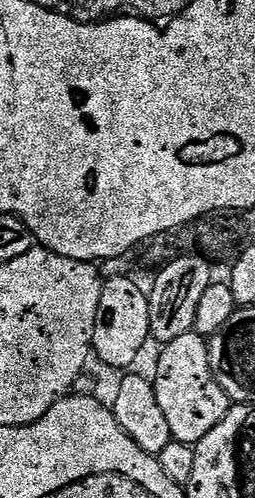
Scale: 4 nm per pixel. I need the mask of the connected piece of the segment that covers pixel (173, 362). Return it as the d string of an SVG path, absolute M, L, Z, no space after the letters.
M192 332L177 336L160 350L159 367L153 373L157 404L165 412L172 439L194 446L221 424L233 403L211 370L211 347L204 335Z

